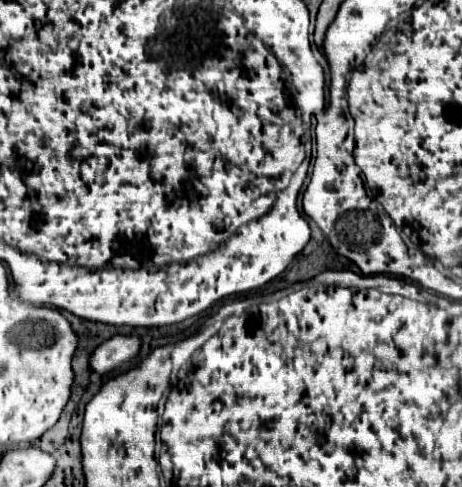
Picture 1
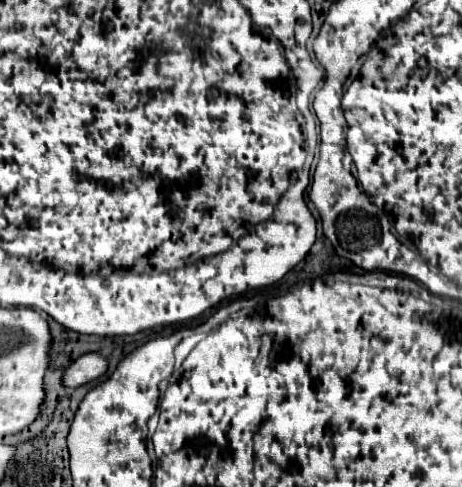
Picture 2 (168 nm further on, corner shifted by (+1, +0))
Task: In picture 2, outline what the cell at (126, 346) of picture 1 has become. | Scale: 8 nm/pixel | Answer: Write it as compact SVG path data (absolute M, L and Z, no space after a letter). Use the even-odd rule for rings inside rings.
M84 354L78 360L74 360L66 372L64 372L64 386L78 388L82 384L88 384L92 380L98 380L108 370L108 358L102 354Z

